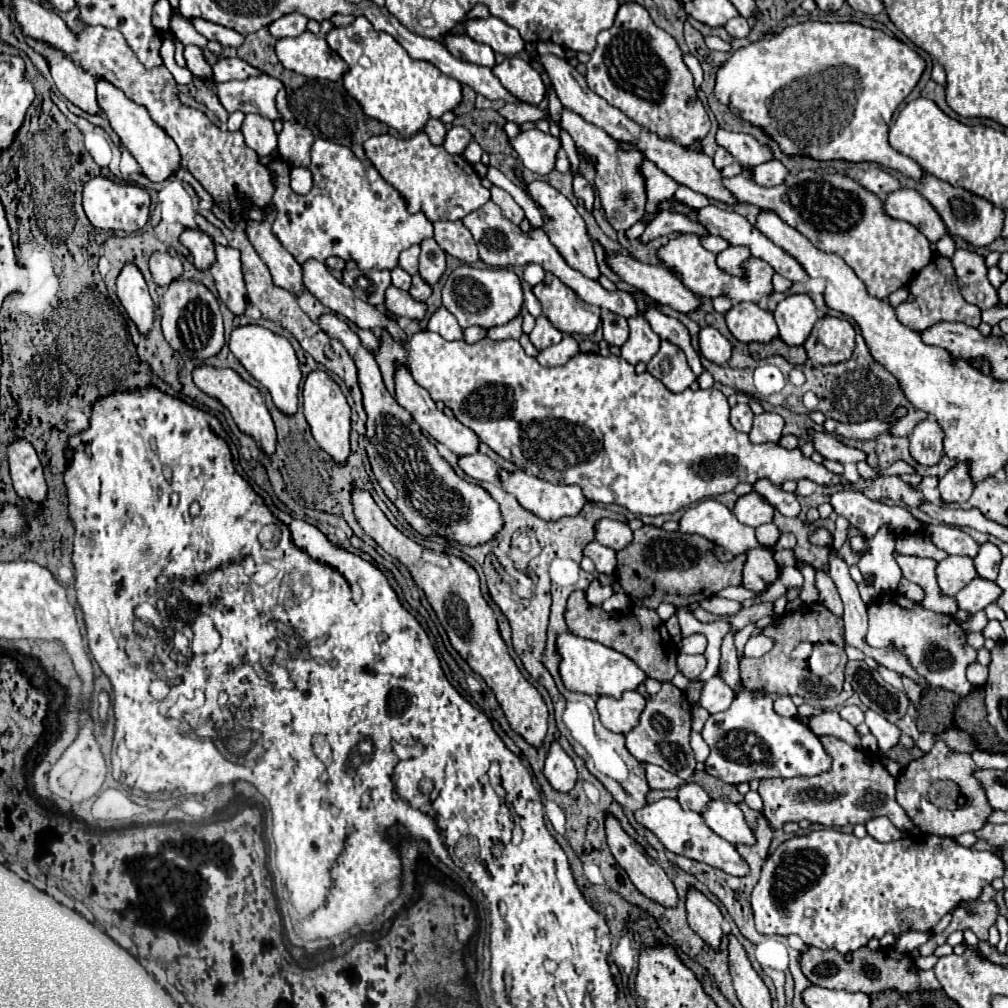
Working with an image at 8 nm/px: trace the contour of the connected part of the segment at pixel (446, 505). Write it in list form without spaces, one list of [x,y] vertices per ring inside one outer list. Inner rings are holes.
[[[324,314],[318,318],[318,324],[328,336],[338,338],[356,362],[358,382],[364,396],[364,410],[368,414],[366,452],[384,494],[394,502],[406,522],[422,536],[436,534],[468,546],[488,542],[504,524],[498,502],[494,502],[482,486],[464,482],[464,478],[460,478],[438,454],[434,444],[414,424],[410,412],[400,408],[398,402],[390,396],[374,356],[362,346],[360,338],[348,328],[344,320],[340,320],[336,314]]]

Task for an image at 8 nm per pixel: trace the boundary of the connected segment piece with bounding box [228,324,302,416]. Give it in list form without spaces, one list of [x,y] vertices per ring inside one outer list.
[[[238,326],[228,342],[232,354],[240,360],[240,364],[262,384],[268,388],[276,408],[284,412],[286,416],[294,416],[298,410],[298,394],[300,394],[300,382],[302,382],[302,370],[300,362],[294,354],[294,348],[284,336],[278,336],[262,326]]]

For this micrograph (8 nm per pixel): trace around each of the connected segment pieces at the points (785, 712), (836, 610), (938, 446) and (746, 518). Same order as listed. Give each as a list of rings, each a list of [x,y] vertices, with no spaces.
[[[780,696],[774,700],[774,710],[780,714],[780,716],[796,716],[796,706],[794,702],[788,698],[788,696]]]
[[[818,570],[818,574],[816,574],[816,586],[818,586],[818,590],[820,590],[820,602],[822,602],[832,614],[836,614],[838,618],[842,618],[844,606],[842,606],[842,600],[840,600],[840,596],[838,596],[836,588],[834,588],[834,582],[832,582],[824,572]]]
[[[934,418],[922,420],[910,434],[910,456],[922,466],[934,466],[944,458],[944,432]]]
[[[750,492],[750,494],[740,496],[736,500],[736,506],[732,512],[740,522],[744,522],[752,528],[772,522],[772,516],[774,516],[772,504],[768,504],[768,500],[764,500],[764,496],[760,496],[758,492]]]

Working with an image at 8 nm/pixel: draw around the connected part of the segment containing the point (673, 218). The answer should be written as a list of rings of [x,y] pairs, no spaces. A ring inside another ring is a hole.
[[[658,212],[658,216],[646,226],[644,234],[642,234],[642,244],[652,242],[658,236],[666,236],[672,232],[692,232],[692,234],[706,234],[706,230],[698,224],[688,220],[682,214],[676,212]]]

